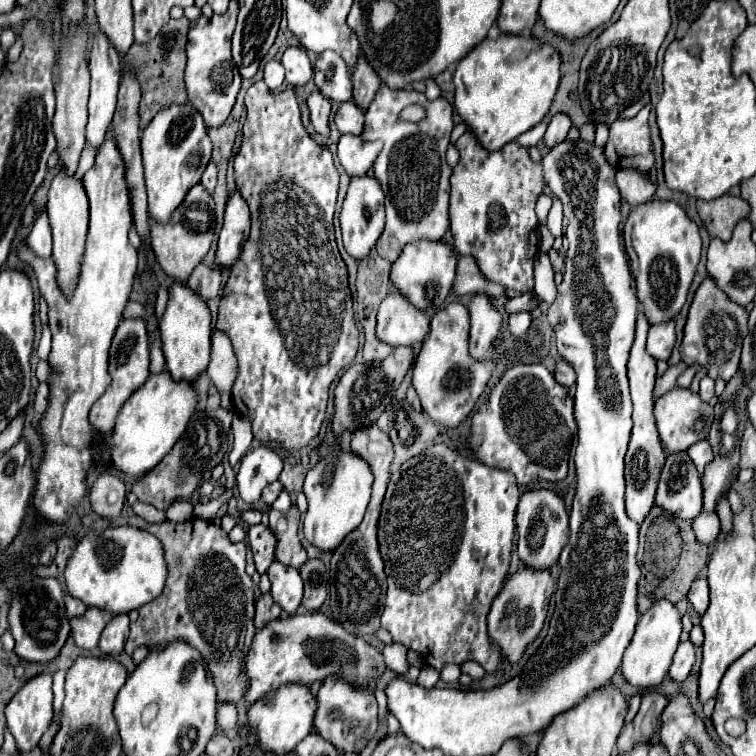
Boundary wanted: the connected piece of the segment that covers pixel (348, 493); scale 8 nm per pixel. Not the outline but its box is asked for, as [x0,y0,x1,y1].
[303,442,373,550]

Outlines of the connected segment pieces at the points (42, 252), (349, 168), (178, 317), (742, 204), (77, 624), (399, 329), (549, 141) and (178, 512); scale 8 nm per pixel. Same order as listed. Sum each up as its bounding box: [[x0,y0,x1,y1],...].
[[27,210,51,260],[337,134,379,176],[159,282,211,382],[697,194,751,242],[69,608,111,650],[377,286,429,346],[543,114,571,148],[165,500,193,520]]

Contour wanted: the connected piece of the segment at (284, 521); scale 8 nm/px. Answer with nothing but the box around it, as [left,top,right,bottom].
[269,506,307,568]

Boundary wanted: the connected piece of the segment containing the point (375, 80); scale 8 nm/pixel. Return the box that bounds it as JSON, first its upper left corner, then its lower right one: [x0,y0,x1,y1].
[351,52,381,110]

